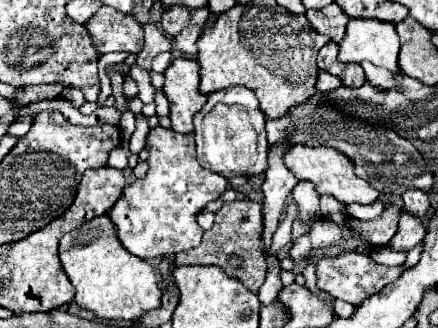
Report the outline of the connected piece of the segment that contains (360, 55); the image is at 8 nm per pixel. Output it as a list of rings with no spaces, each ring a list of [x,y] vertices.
[[[350,19],[346,25],[346,35],[340,43],[338,59],[342,63],[360,63],[368,59],[378,67],[400,73],[398,51],[400,39],[394,25],[372,19]]]

